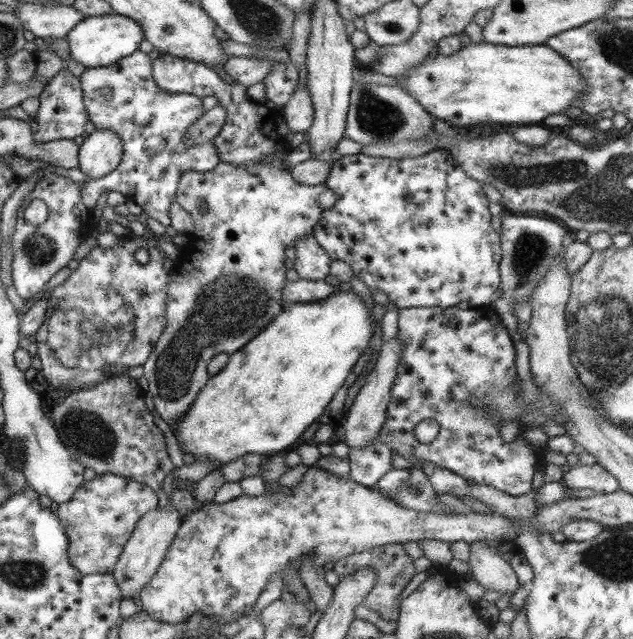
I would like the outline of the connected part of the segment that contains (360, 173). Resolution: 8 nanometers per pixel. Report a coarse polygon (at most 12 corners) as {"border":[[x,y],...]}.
{"border":[[443,151],[337,157],[313,237],[395,309],[489,307],[501,237]]}

